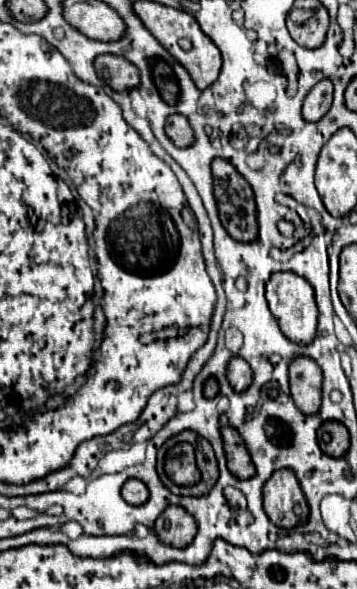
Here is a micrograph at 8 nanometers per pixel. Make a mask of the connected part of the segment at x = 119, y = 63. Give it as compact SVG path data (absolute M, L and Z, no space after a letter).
M101 54L99 58L95 58L95 72L117 92L139 86L139 70L131 62L115 54Z

